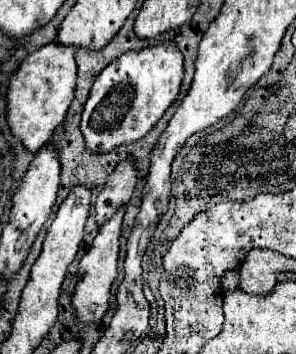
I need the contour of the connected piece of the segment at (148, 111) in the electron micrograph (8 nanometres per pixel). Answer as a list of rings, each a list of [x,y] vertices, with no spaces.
[[[161,43],[139,51],[125,51],[95,79],[83,109],[81,131],[87,149],[107,153],[117,145],[145,137],[177,99],[183,81],[183,53],[175,43]]]

